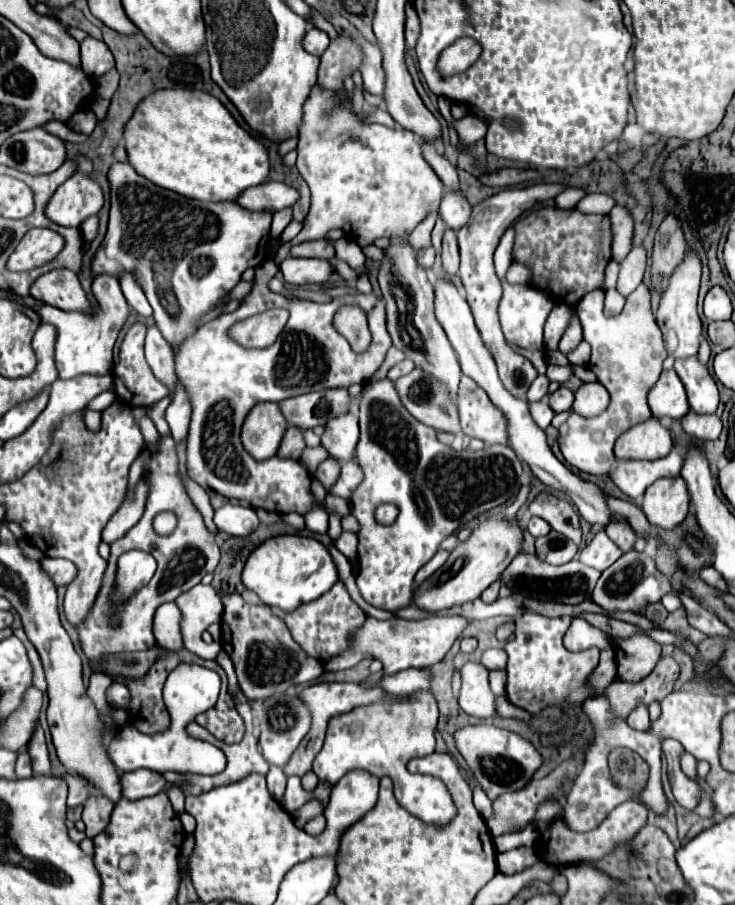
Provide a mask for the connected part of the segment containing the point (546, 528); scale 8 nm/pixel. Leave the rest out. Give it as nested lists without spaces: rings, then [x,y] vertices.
[[[534,516],[534,518],[530,518],[526,530],[528,530],[534,538],[540,538],[540,536],[546,536],[546,534],[550,532],[550,524],[544,522],[542,518],[536,518],[536,516]]]

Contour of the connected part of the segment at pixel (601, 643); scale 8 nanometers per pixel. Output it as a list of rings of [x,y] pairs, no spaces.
[[[574,618],[572,626],[568,628],[564,636],[564,646],[574,652],[574,650],[588,650],[588,648],[598,648],[598,650],[612,650],[612,638],[604,634],[602,630],[590,626],[586,620]]]

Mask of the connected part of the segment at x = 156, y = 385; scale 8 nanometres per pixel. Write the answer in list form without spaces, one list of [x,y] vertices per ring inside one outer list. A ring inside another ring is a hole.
[[[136,322],[130,326],[130,330],[126,332],[122,344],[120,344],[120,353],[118,363],[115,364],[112,374],[114,374],[114,390],[118,400],[122,400],[124,404],[138,408],[138,406],[152,406],[154,402],[158,402],[160,398],[170,396],[170,390],[166,390],[166,386],[162,382],[158,382],[154,378],[154,372],[150,370],[146,358],[144,358],[144,336],[146,336],[146,324],[144,322]],[[128,392],[134,398],[128,398]]]

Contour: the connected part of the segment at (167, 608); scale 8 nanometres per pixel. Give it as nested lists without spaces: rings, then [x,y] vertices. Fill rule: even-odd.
[[[168,602],[162,604],[156,610],[154,616],[154,636],[156,642],[164,648],[168,648],[170,652],[178,652],[184,648],[184,638],[182,638],[182,612],[176,606],[176,602]]]

